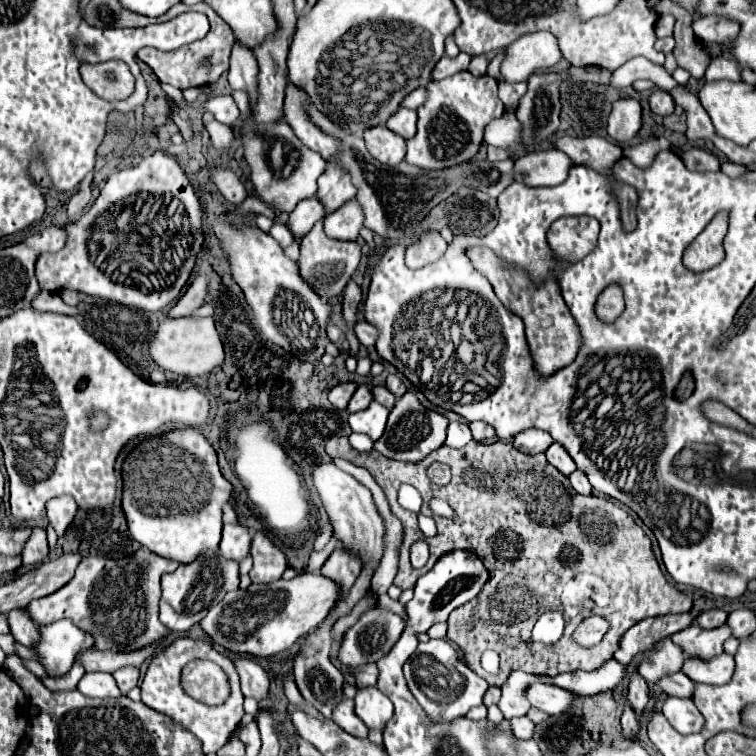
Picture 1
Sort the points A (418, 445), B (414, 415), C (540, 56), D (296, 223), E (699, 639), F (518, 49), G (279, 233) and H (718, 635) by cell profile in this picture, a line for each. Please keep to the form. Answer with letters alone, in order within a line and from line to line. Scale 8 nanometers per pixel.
A B
C F
D
E H
G

